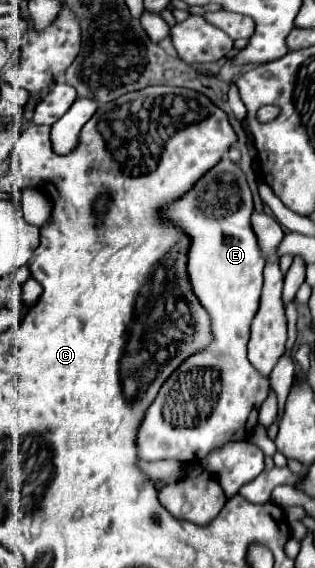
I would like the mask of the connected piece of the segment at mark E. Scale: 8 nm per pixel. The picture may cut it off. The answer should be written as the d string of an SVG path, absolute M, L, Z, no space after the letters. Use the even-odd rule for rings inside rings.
M223 158L215 168L211 168L195 186L191 192L187 192L181 200L167 206L163 210L165 220L169 224L185 230L185 234L191 238L189 248L189 260L187 270L191 278L191 286L203 308L209 312L213 320L213 344L191 358L187 358L163 384L159 390L159 396L149 406L149 412L139 428L137 434L137 448L139 458L147 462L155 460L185 460L185 462L197 462L205 458L213 448L219 448L221 444L229 441L244 441L249 437L249 432L257 426L257 416L261 410L261 404L269 396L269 382L265 376L261 376L251 362L247 360L247 342L249 342L249 328L251 320L257 314L259 298L261 298L261 286L263 286L263 268L265 260L261 256L261 250L257 246L257 238L251 230L251 212L253 212L253 200L251 190L247 186L247 180L241 172L241 168L231 162L229 158ZM217 374L221 380L221 392L217 398Z

